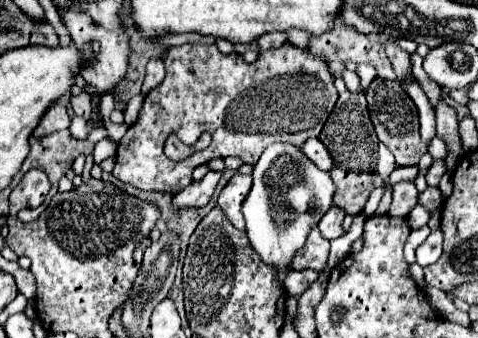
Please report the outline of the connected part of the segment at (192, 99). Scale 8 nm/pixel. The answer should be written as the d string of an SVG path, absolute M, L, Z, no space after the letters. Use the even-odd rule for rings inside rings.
M187 43L187 45L167 49L165 69L167 69L167 75L163 83L147 93L143 107L139 111L137 123L129 127L115 155L113 175L141 189L177 193L193 181L191 171L197 165L207 163L209 159L233 155L233 157L239 157L243 163L253 165L261 157L263 149L271 143L291 143L299 147L309 137L319 137L329 113L333 111L339 99L339 93L335 89L335 77L329 69L329 63L323 57L313 55L309 49L295 47L293 43L285 43L283 47L261 51L255 63L245 63L239 53L225 55L215 45L189 45ZM203 131L209 131L213 135L211 145L207 149L197 151L183 161L169 161L165 157L163 143L169 133L179 133L181 139L189 135L189 141L191 139L197 141Z

